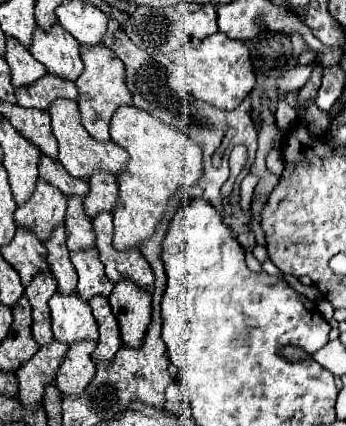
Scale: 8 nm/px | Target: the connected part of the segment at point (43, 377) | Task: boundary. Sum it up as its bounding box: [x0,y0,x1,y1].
[16,341,68,409]

